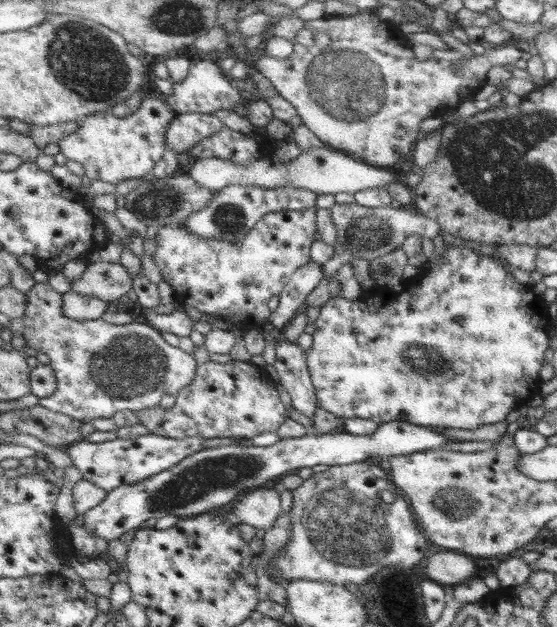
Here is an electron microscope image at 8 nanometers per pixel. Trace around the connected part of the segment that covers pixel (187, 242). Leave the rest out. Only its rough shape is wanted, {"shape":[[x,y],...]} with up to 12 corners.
{"shape":[[318,212],[268,214],[239,242],[159,229],[180,306],[244,332],[312,262]]}

